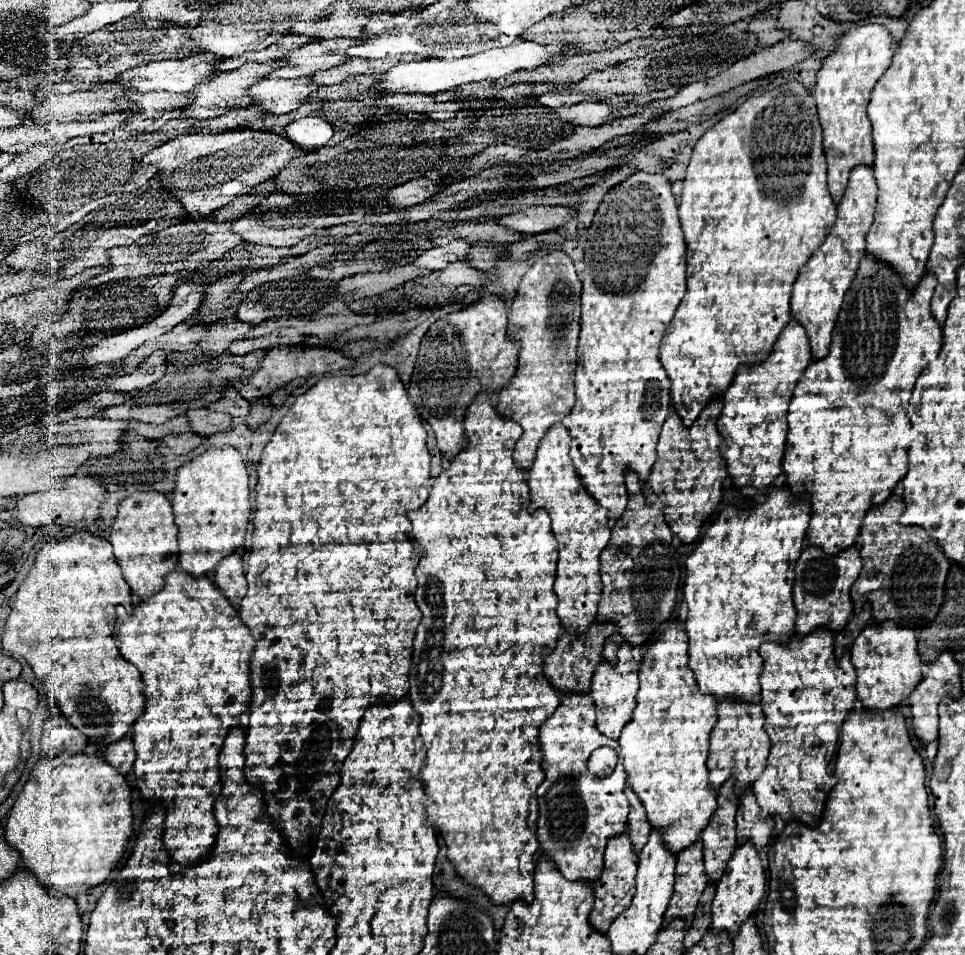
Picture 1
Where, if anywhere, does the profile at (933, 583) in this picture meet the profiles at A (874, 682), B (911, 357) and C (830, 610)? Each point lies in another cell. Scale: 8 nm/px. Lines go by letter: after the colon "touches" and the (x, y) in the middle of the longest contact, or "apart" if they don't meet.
A: touches (895, 623)
B: touches (866, 512)
C: touches (860, 557)

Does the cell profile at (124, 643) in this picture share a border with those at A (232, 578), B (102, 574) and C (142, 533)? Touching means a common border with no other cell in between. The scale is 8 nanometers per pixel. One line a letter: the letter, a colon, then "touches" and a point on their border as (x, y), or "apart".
A: touches (222, 592)
B: touches (128, 662)
C: touches (163, 584)

